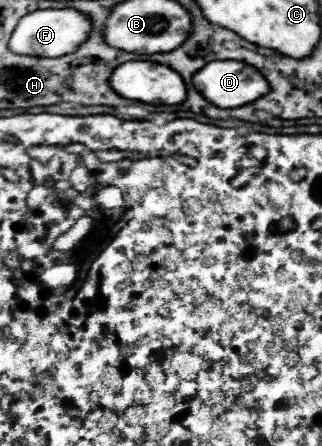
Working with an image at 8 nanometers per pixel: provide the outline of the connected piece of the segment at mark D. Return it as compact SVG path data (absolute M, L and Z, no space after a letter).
M214 60L202 68L202 72L194 74L194 86L198 92L218 108L240 108L252 104L254 100L266 96L270 92L268 80L250 64L236 62L236 60Z

